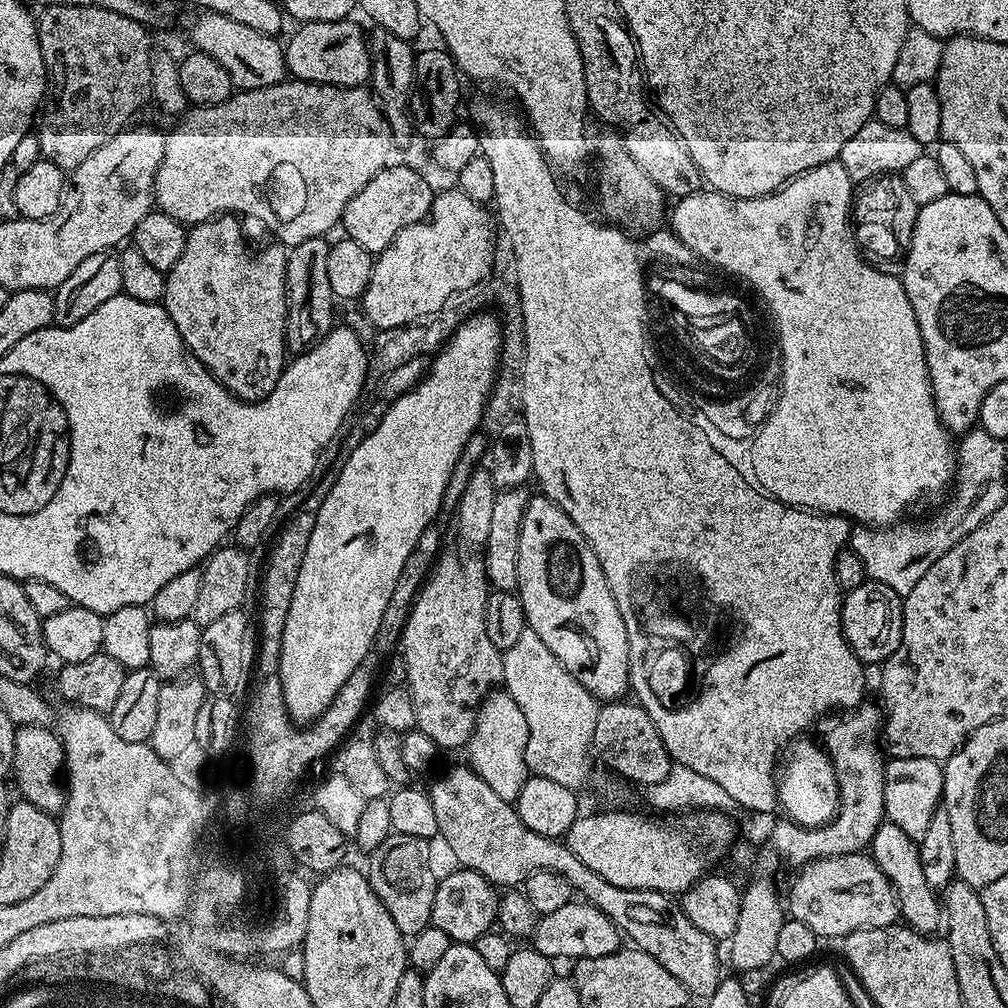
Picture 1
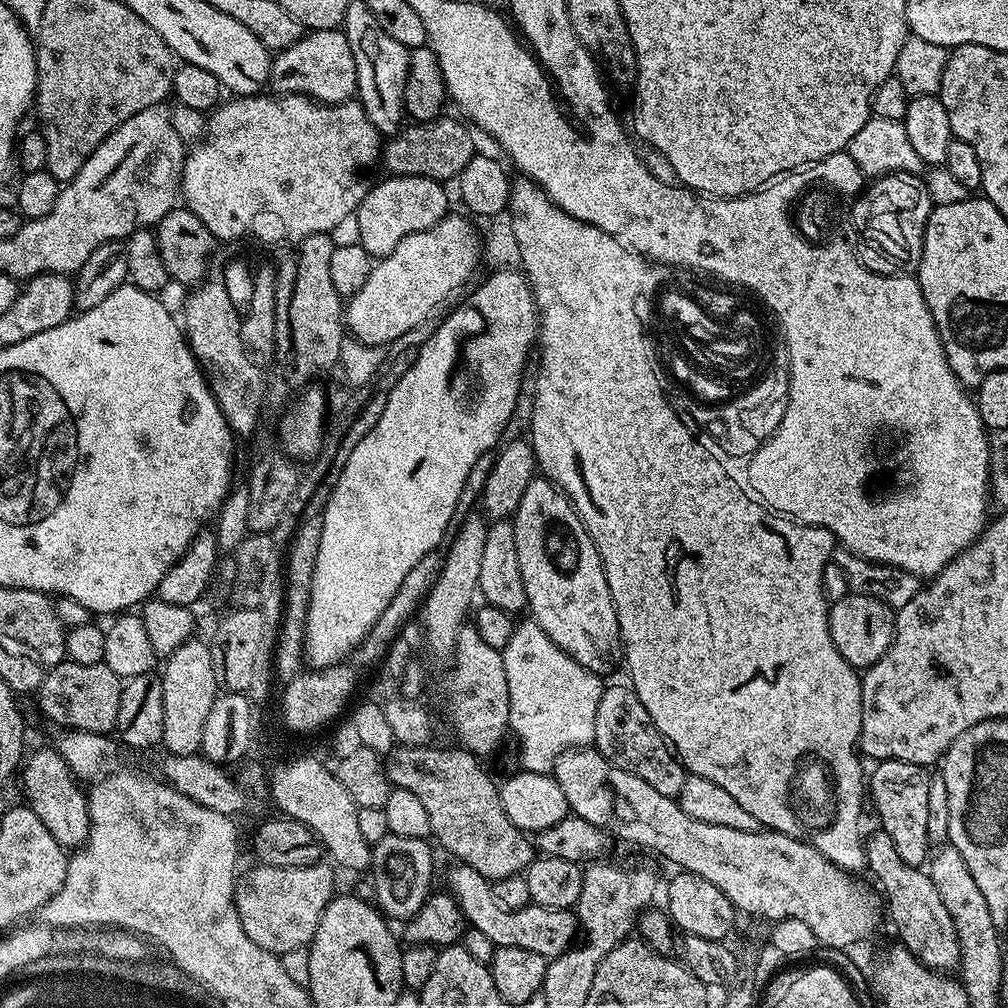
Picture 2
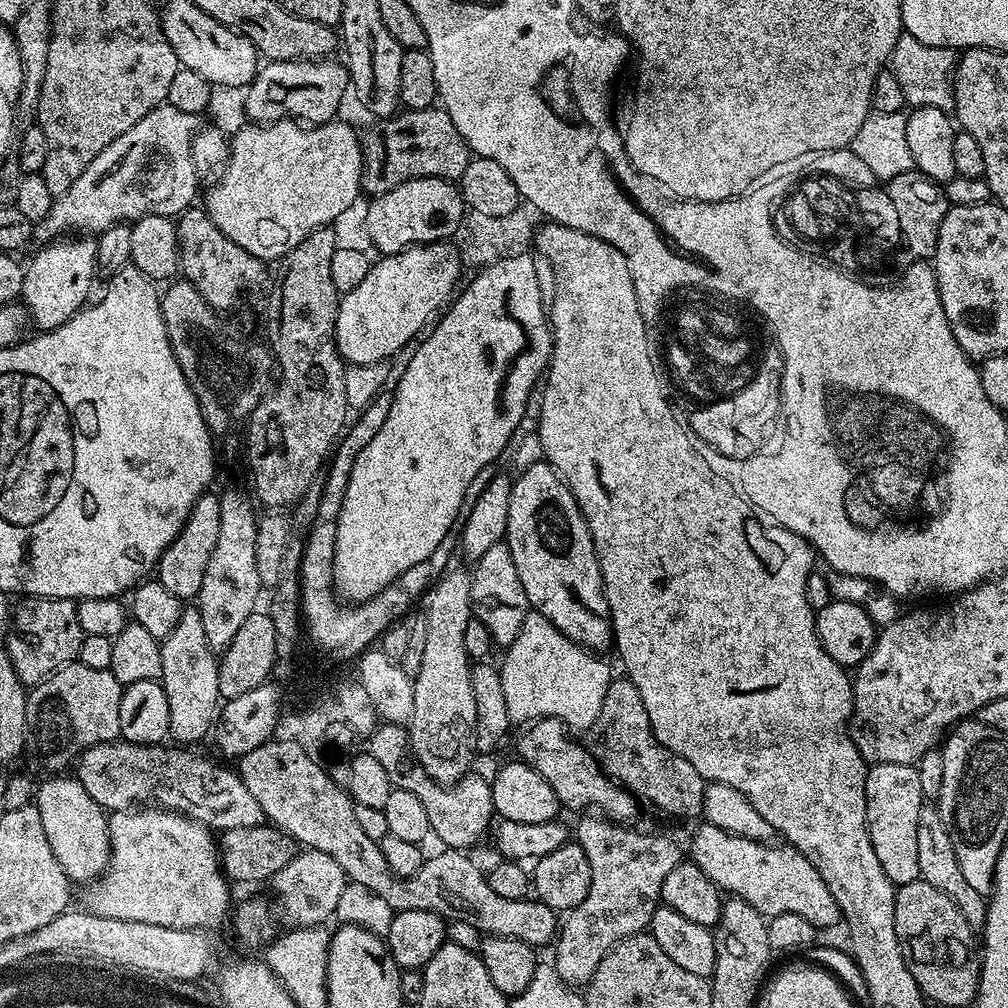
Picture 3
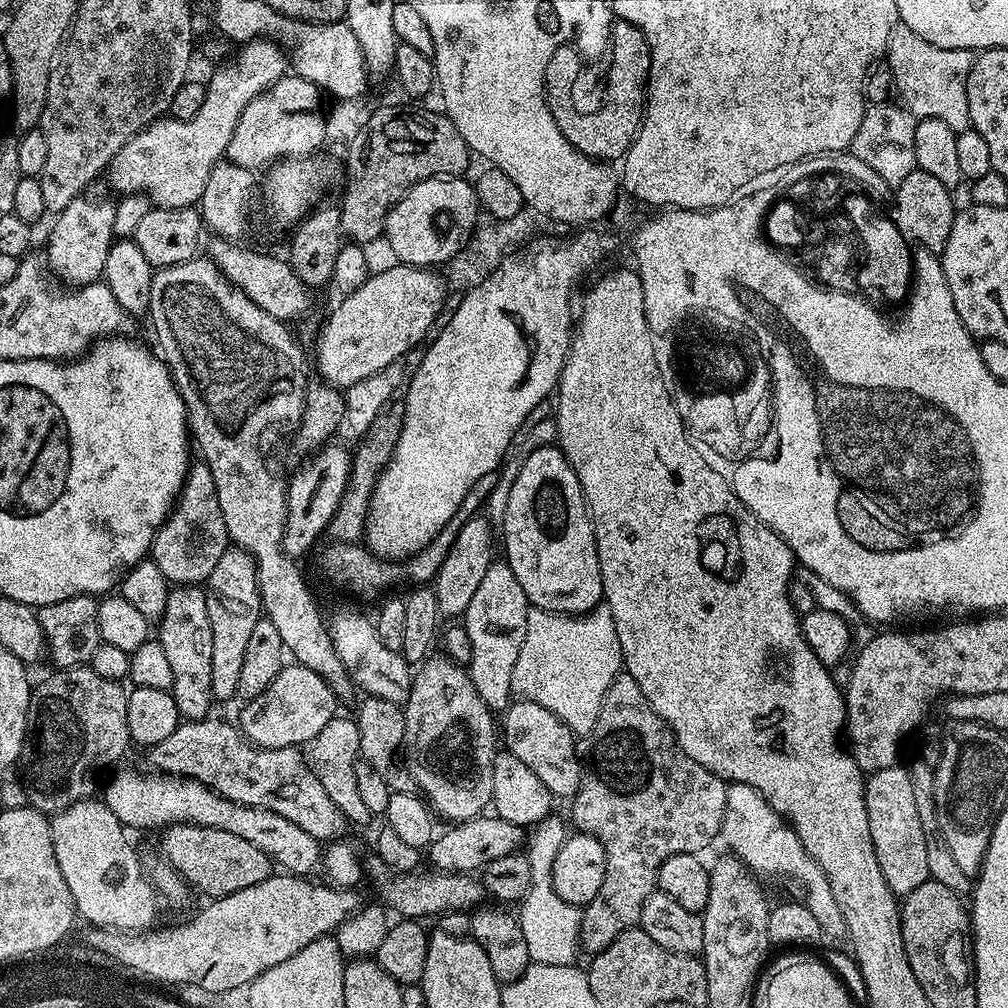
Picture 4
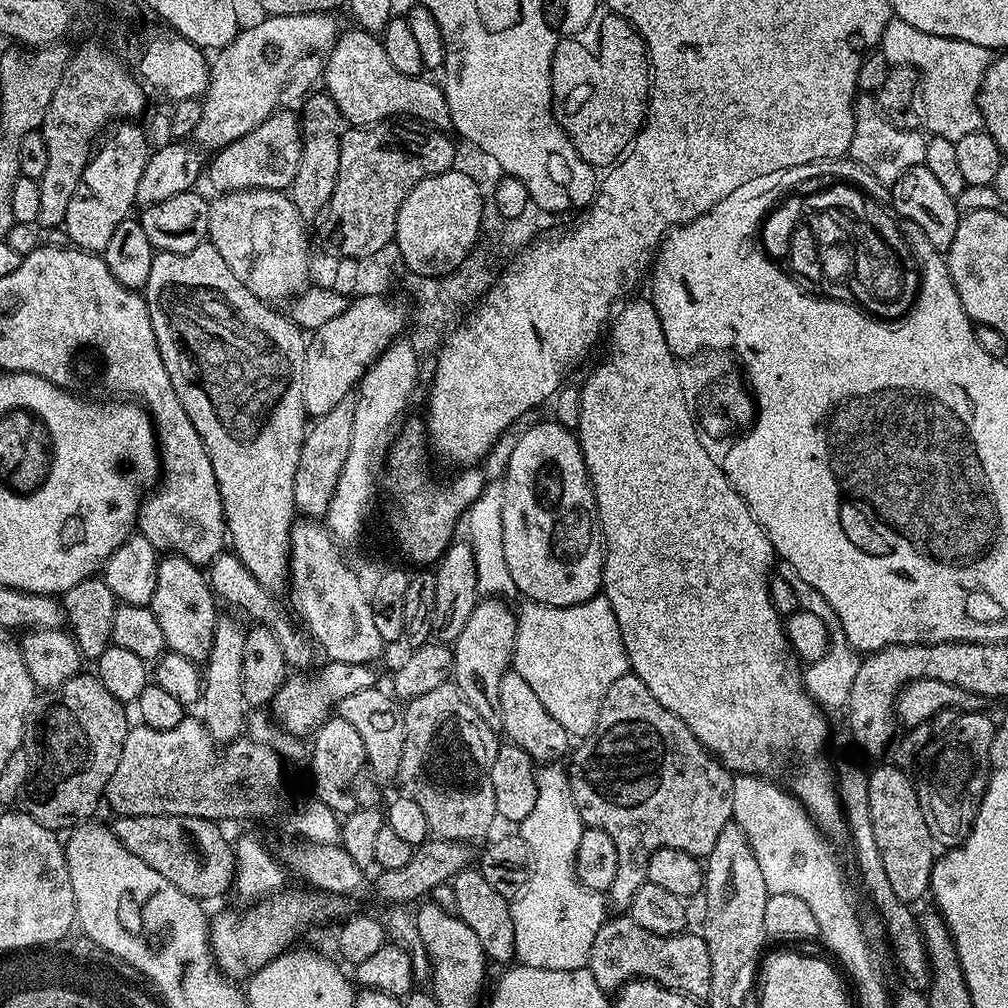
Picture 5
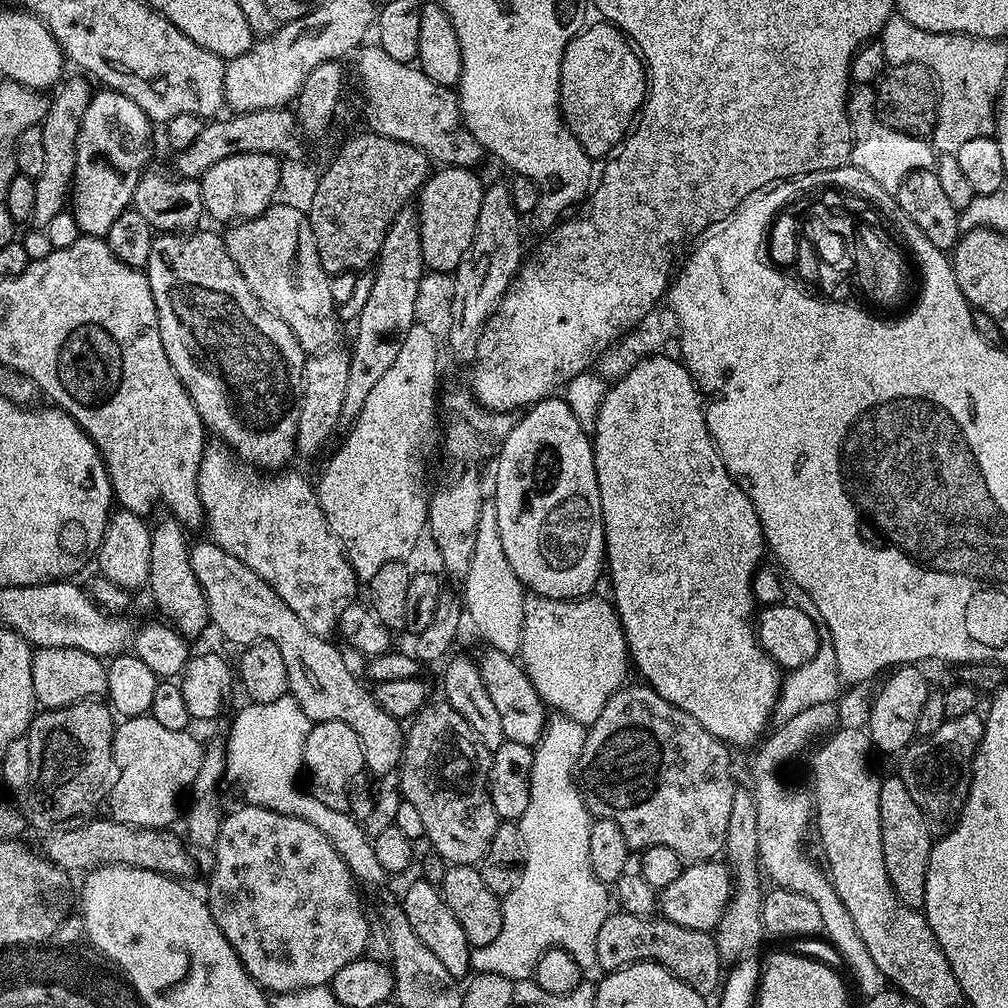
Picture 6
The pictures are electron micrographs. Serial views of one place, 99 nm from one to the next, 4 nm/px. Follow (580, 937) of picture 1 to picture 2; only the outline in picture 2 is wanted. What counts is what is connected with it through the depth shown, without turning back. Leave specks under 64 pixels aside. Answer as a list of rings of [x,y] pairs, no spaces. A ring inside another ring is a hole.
[[[456,862],[451,865],[453,868],[448,872],[447,891],[458,902],[458,906],[462,910],[465,921],[474,930],[479,933],[486,934],[490,938],[496,948],[502,946],[518,946],[522,950],[534,950],[534,954],[542,954],[546,957],[560,956],[567,948],[572,947],[578,940],[578,925],[576,922],[575,911],[567,908],[543,908],[537,904],[530,903],[525,908],[518,910],[510,910],[507,912],[505,908],[498,906],[498,901],[495,900],[492,893],[492,885],[482,874],[478,874],[478,870],[474,870],[470,866]]]

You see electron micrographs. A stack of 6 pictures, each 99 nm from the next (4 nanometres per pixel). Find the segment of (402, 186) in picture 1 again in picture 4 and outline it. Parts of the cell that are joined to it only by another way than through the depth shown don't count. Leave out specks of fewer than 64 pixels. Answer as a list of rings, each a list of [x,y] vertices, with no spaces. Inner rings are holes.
[[[460,176],[433,178],[418,182],[403,196],[397,204],[393,204],[388,216],[384,219],[383,239],[388,239],[388,248],[396,255],[395,259],[402,264],[413,264],[415,268],[431,268],[447,265],[462,249],[464,243],[472,237],[478,227],[478,205],[476,190]]]

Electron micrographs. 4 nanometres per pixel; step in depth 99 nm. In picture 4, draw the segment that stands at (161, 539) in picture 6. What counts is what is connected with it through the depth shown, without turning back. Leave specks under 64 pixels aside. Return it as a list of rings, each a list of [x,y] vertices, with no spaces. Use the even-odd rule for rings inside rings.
[[[176,586],[171,589],[166,598],[164,619],[159,621],[158,639],[162,650],[166,650],[166,659],[170,661],[172,687],[170,689],[174,702],[178,706],[181,717],[185,721],[202,720],[209,715],[214,705],[212,683],[210,682],[210,610],[208,609],[208,593],[200,586]]]

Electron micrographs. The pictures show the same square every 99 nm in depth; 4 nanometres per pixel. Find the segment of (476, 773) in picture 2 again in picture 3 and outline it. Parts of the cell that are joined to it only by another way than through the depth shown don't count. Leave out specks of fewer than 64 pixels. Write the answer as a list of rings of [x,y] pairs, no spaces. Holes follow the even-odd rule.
[[[387,722],[381,723],[379,727],[377,727],[376,731],[372,733],[370,737],[370,751],[374,758],[378,758],[378,762],[382,762],[382,770],[386,770],[386,778],[390,778],[390,782],[392,783],[393,788],[401,788],[402,790],[410,790],[410,794],[414,794],[422,801],[422,806],[426,809],[426,818],[430,818],[430,826],[432,827],[431,835],[433,837],[437,836],[438,839],[441,840],[443,847],[448,850],[472,850],[468,848],[472,848],[476,843],[479,842],[480,839],[483,838],[484,835],[489,835],[490,829],[494,824],[494,809],[492,807],[492,786],[491,783],[487,779],[483,780],[480,776],[475,776],[475,774],[469,774],[463,776],[461,780],[455,780],[453,784],[438,784],[435,780],[430,778],[430,774],[426,774],[426,770],[414,759],[414,753],[410,747],[410,737],[408,735],[407,727],[403,724],[389,724]]]

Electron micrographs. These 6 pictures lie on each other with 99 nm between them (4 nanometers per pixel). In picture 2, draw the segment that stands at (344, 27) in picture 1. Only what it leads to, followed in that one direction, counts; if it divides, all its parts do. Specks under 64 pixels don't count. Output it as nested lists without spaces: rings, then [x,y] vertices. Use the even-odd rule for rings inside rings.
[[[340,28],[308,30],[289,48],[281,48],[273,55],[272,73],[268,79],[276,94],[311,96],[322,104],[342,104],[357,95],[356,67],[350,42]]]

